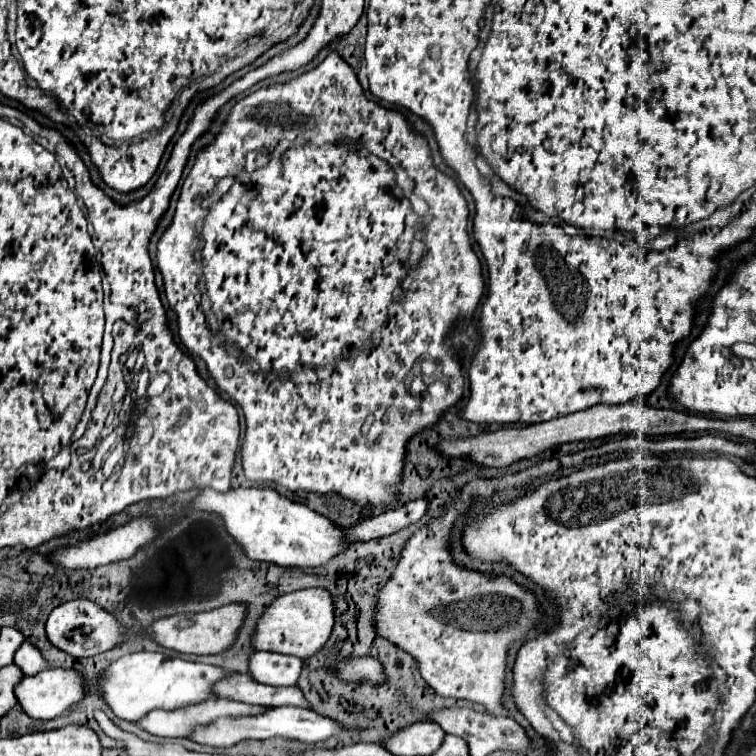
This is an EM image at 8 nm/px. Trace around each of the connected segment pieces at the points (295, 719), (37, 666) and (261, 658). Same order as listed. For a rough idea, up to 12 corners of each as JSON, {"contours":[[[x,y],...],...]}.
{"contours":[[[268,707],[196,727],[188,739],[232,747],[286,737],[318,743],[342,725],[304,707]],[[26,641],[16,649],[14,665],[24,675],[48,669],[48,663]],[[252,653],[248,673],[264,685],[288,687],[302,659]]]}

